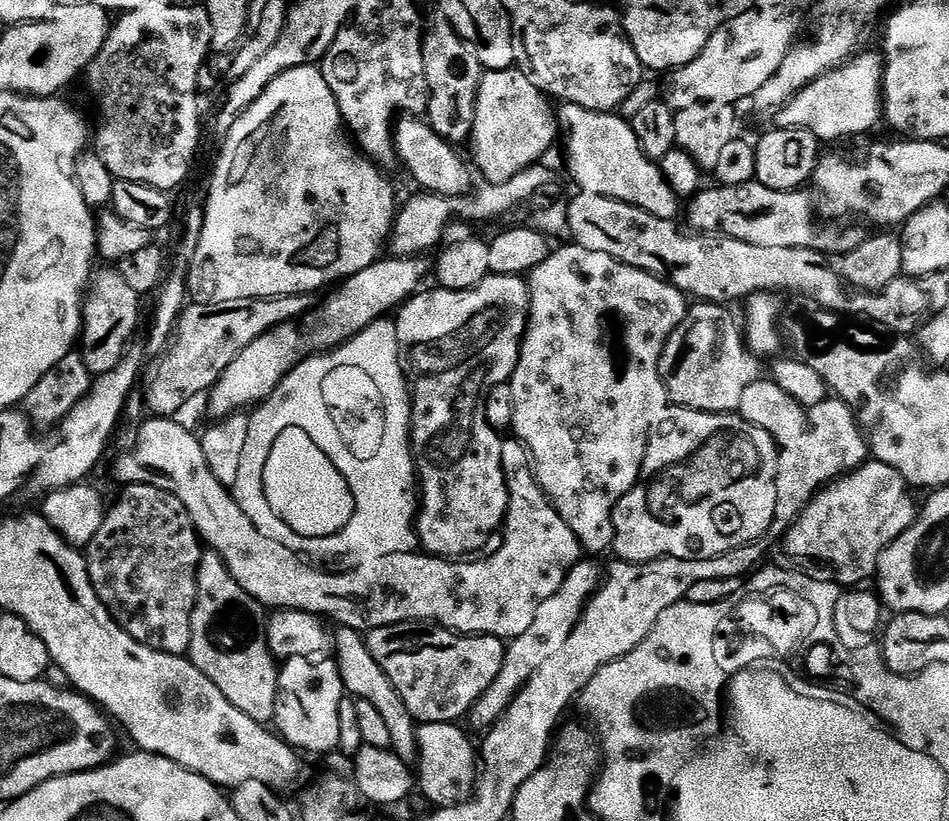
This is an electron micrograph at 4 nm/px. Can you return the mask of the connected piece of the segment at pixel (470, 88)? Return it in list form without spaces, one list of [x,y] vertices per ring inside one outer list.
[[[457,32],[423,33],[424,65],[426,66],[426,82],[428,83],[428,111],[426,119],[428,125],[453,146],[467,141],[474,126],[474,110],[476,109],[476,95],[480,85],[482,69],[478,62],[478,54]]]

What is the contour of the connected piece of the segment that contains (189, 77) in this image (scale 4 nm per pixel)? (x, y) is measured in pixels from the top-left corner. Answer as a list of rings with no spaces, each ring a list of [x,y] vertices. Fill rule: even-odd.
[[[180,2],[173,3],[172,6],[162,6],[162,10],[134,10],[125,12],[113,23],[112,29],[108,31],[106,42],[102,50],[90,62],[86,73],[88,80],[88,92],[92,95],[92,100],[96,103],[96,124],[94,120],[94,152],[105,163],[106,169],[116,180],[125,180],[126,182],[142,182],[146,186],[154,186],[158,190],[172,194],[175,188],[183,182],[188,176],[188,171],[192,168],[192,158],[196,154],[196,146],[200,142],[200,104],[196,101],[198,97],[198,74],[201,68],[205,67],[204,60],[210,53],[212,43],[212,23],[208,17],[207,7],[187,8]]]

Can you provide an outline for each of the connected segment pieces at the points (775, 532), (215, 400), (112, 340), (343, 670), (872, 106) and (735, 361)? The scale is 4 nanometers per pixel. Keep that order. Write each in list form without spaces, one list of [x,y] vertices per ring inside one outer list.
[[[825,398],[807,409],[806,431],[792,444],[783,445],[776,457],[776,509],[767,535],[783,537],[823,485],[860,467],[869,456],[865,429],[851,406],[835,398]]]
[[[424,256],[375,260],[366,266],[366,270],[358,270],[358,274],[349,276],[339,286],[333,287],[327,293],[329,296],[303,317],[304,325],[301,328],[299,323],[289,322],[272,328],[262,334],[262,338],[254,338],[254,342],[250,342],[250,346],[246,346],[246,350],[242,350],[242,354],[238,354],[238,358],[226,366],[216,385],[207,393],[209,417],[231,416],[234,412],[243,412],[263,404],[291,368],[313,354],[339,348],[376,320],[395,313],[409,296],[415,296],[421,291],[423,284],[420,283],[427,276],[429,279],[430,264],[426,261]]]
[[[120,271],[95,273],[90,291],[82,304],[82,335],[78,340],[86,366],[92,371],[93,377],[106,374],[106,370],[114,370],[114,366],[118,366],[124,357],[124,349],[137,335],[140,304],[142,297],[130,290],[130,285],[126,283],[126,278],[122,278]]]
[[[341,627],[339,631],[340,637],[337,640],[335,637],[334,640],[334,652],[336,648],[334,659],[344,683],[345,693],[356,700],[371,702],[382,713],[382,719],[386,721],[386,726],[390,730],[391,751],[405,762],[415,761],[418,756],[416,750],[418,724],[413,720],[406,702],[402,702],[402,694],[398,694],[398,690],[394,690],[394,682],[390,682],[390,678],[384,673],[382,666],[378,666],[378,662],[374,662],[374,654],[370,654],[367,639],[361,633],[355,632],[353,628]]]
[[[856,54],[849,59],[847,64],[841,64],[822,74],[813,84],[808,84],[792,100],[776,109],[774,113],[775,127],[778,128],[805,128],[810,130],[821,142],[827,140],[844,140],[847,136],[860,136],[868,132],[876,123],[882,120],[882,85],[886,65],[879,55],[860,56]]]
[[[696,302],[670,334],[660,359],[660,377],[673,405],[694,412],[735,413],[742,393],[758,379],[757,357],[748,350],[745,333],[722,304]]]

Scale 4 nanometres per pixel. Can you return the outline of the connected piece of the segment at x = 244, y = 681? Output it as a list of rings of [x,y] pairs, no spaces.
[[[211,550],[201,555],[196,570],[196,601],[186,656],[226,694],[226,702],[238,706],[246,718],[254,718],[254,722],[263,725],[275,721],[280,668],[268,648],[266,609],[234,582],[220,555]]]

